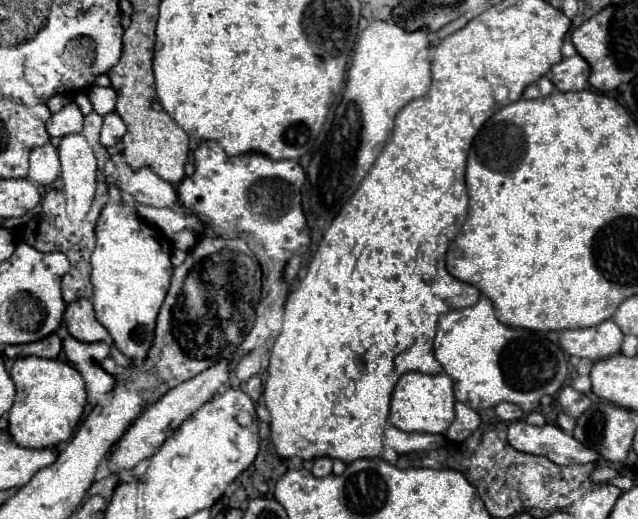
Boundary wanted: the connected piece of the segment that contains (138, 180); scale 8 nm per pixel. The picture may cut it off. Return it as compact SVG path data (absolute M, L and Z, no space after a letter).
M151 168L135 170L129 180L127 192L135 198L135 202L155 208L171 208L178 199L175 186L171 182L165 182Z

